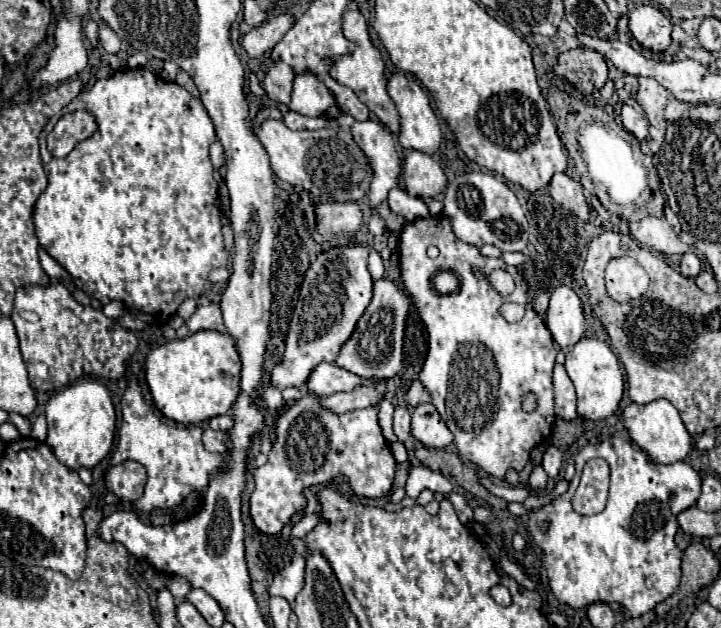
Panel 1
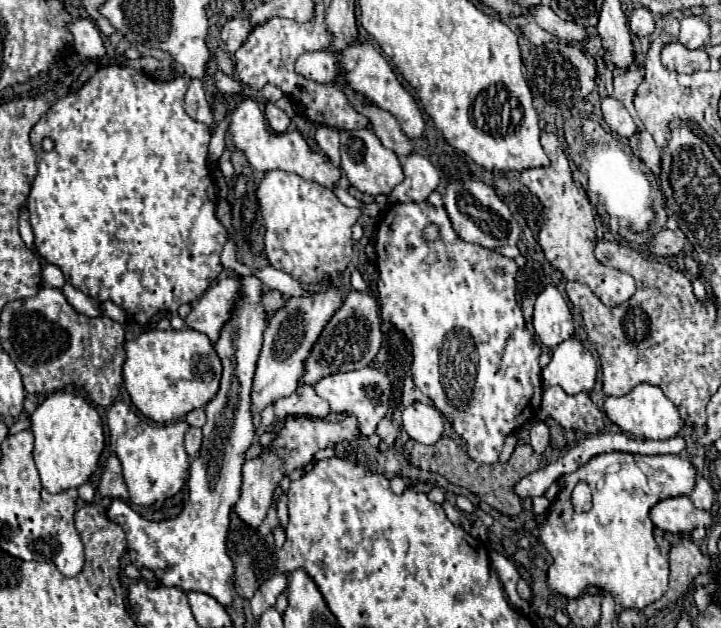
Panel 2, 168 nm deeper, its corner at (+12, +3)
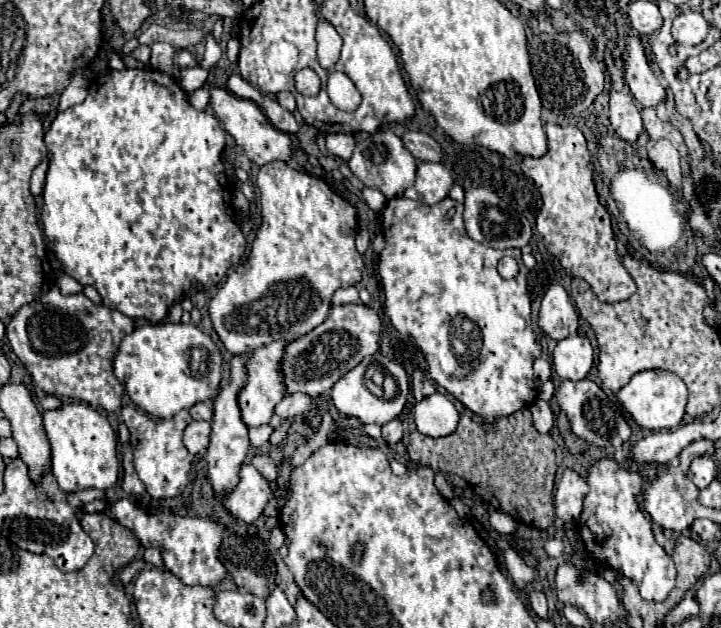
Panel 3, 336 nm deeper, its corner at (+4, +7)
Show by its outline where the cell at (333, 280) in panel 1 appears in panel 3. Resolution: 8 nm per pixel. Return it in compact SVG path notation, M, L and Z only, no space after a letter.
M276 340L252 352L252 364L248 364L248 380L244 384L244 412L242 412L244 424L248 424L248 428L270 422L274 406L286 396L282 362L284 362L284 348L288 344L290 344L288 340Z

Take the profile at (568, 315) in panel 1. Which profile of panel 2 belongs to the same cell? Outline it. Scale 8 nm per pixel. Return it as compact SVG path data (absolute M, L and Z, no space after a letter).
M556 286L544 288L534 304L534 330L540 342L548 348L556 348L560 342L574 334L572 314L564 296Z

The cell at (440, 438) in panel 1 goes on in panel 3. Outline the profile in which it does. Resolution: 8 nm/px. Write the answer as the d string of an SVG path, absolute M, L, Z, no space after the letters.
M434 392L432 396L424 398L414 406L414 418L418 432L432 438L440 438L456 430L460 416L448 396Z

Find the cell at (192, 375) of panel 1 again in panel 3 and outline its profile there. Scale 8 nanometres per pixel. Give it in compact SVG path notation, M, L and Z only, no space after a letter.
M148 324L136 328L120 342L114 376L124 384L130 400L138 408L154 418L172 418L182 408L192 408L218 394L222 354L214 340L194 324Z

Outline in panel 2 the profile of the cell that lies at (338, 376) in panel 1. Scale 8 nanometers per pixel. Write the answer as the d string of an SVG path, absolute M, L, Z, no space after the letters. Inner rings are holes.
M370 366L360 368L360 370L352 370L352 372L338 372L338 374L326 376L314 386L314 390L316 390L318 396L322 396L330 402L330 412L356 416L358 430L366 436L376 432L376 424L386 416L386 412L390 408L390 398L392 398L392 384L390 384L388 376L382 370L370 368ZM368 386L378 390L378 394L380 394L378 402L376 402L376 398L368 396Z

